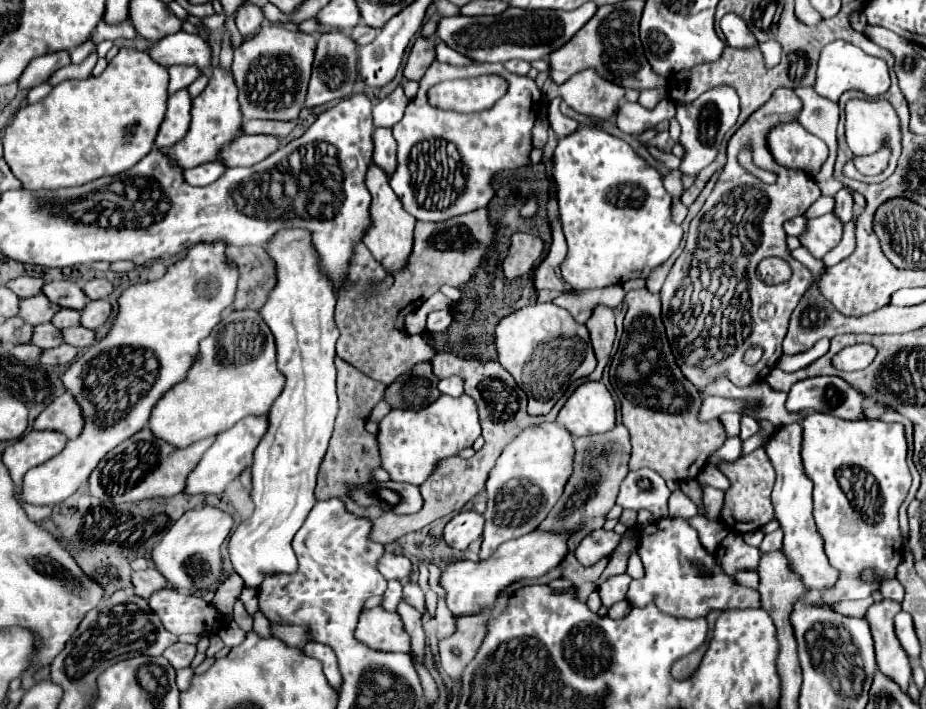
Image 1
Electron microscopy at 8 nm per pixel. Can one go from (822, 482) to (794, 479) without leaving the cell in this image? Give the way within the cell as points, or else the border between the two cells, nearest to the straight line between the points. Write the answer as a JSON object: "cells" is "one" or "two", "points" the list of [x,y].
{"cells":"two","points":[[802,424],[801,459],[805,475],[812,482],[813,517],[819,533],[822,535],[824,550],[829,562]]}

